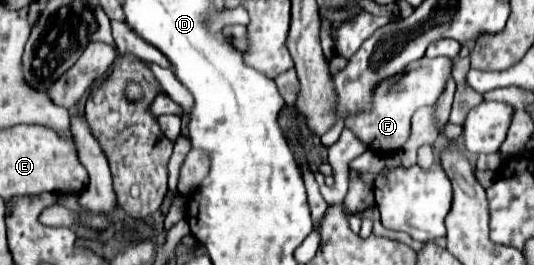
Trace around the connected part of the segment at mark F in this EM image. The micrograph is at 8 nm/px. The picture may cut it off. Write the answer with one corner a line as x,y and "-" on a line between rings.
420,58
420,60
412,62
402,76
396,76
378,86
372,112
350,116
350,120
346,120
346,126
362,142
370,144
378,154
388,156
390,152
398,150
408,140
412,114
422,106
434,104
438,100
438,96
444,92
446,82
452,78
452,64
454,62
450,58

